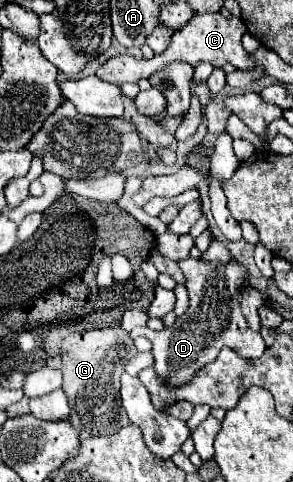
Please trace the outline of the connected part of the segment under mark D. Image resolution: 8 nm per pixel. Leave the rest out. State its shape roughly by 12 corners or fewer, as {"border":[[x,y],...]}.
{"border":[[179,261],[189,309],[153,343],[155,373],[187,385],[223,347],[265,351],[247,269]]}

